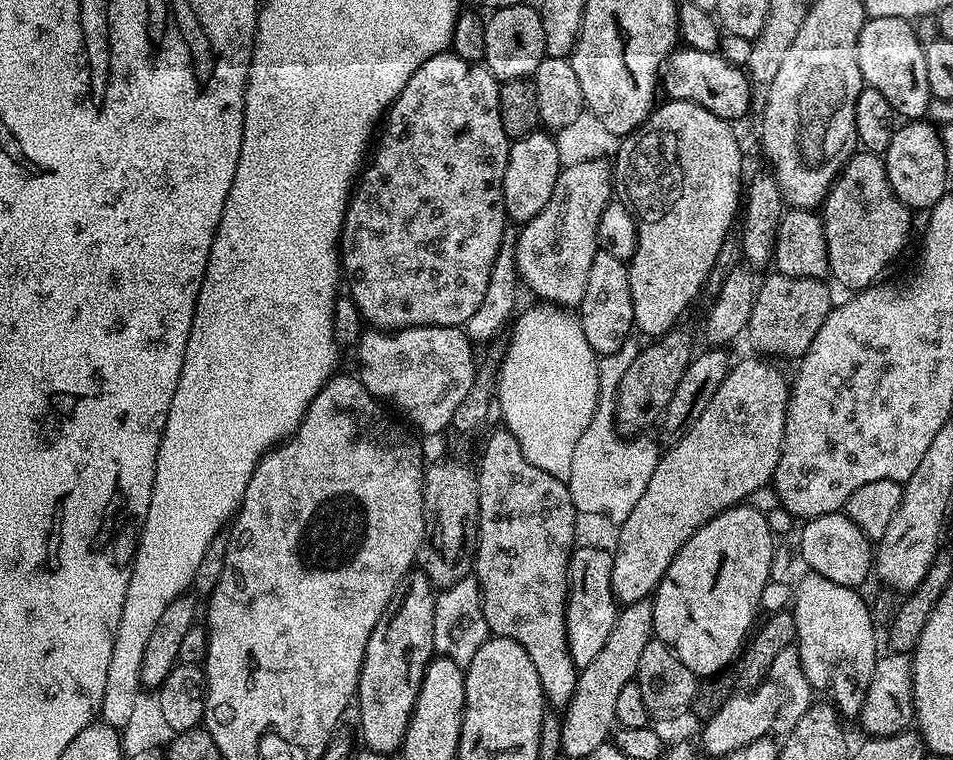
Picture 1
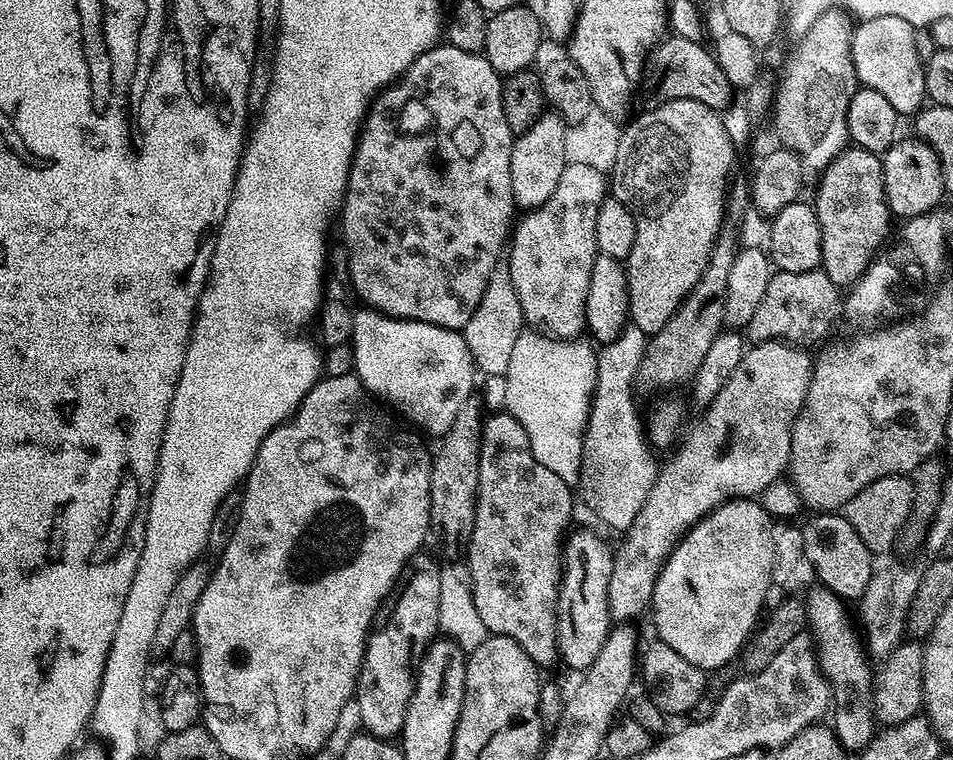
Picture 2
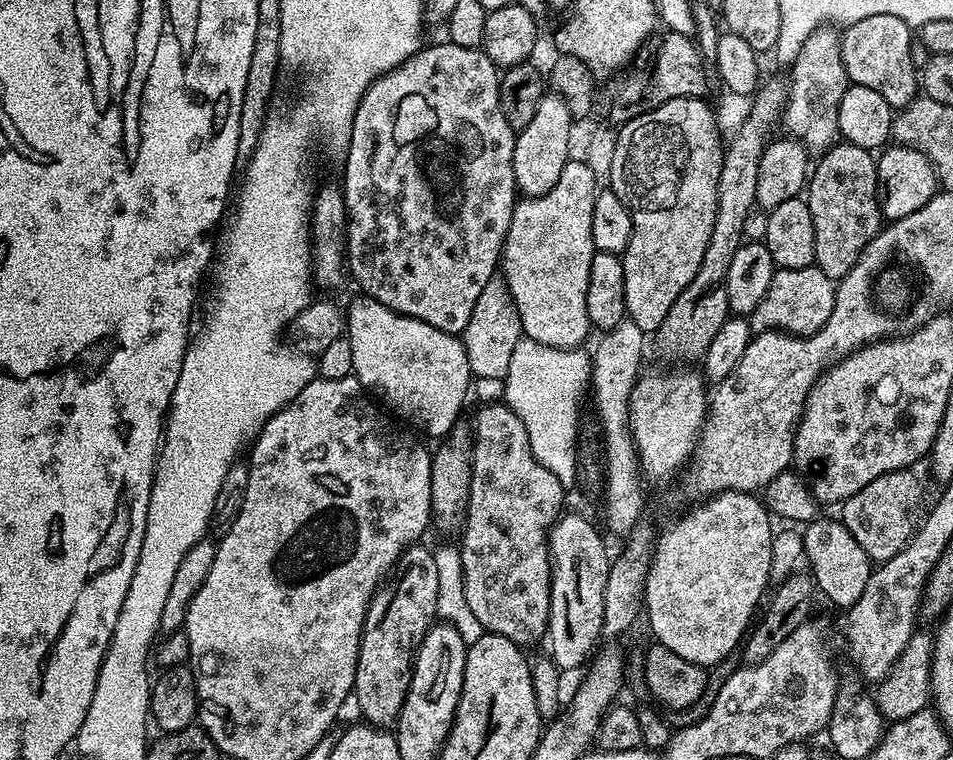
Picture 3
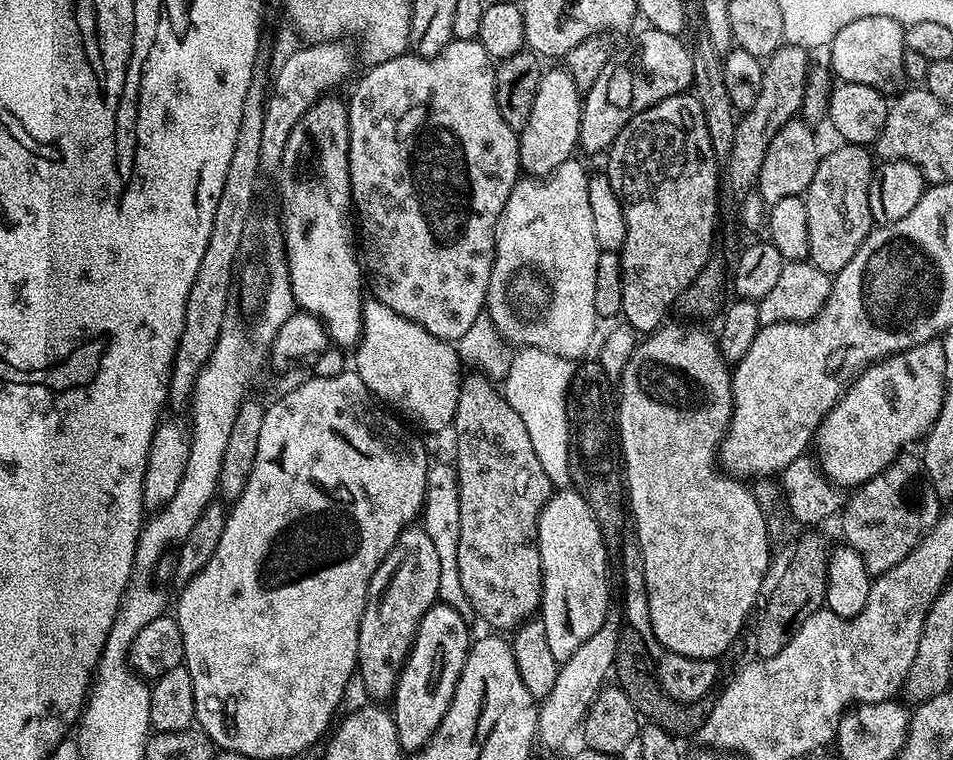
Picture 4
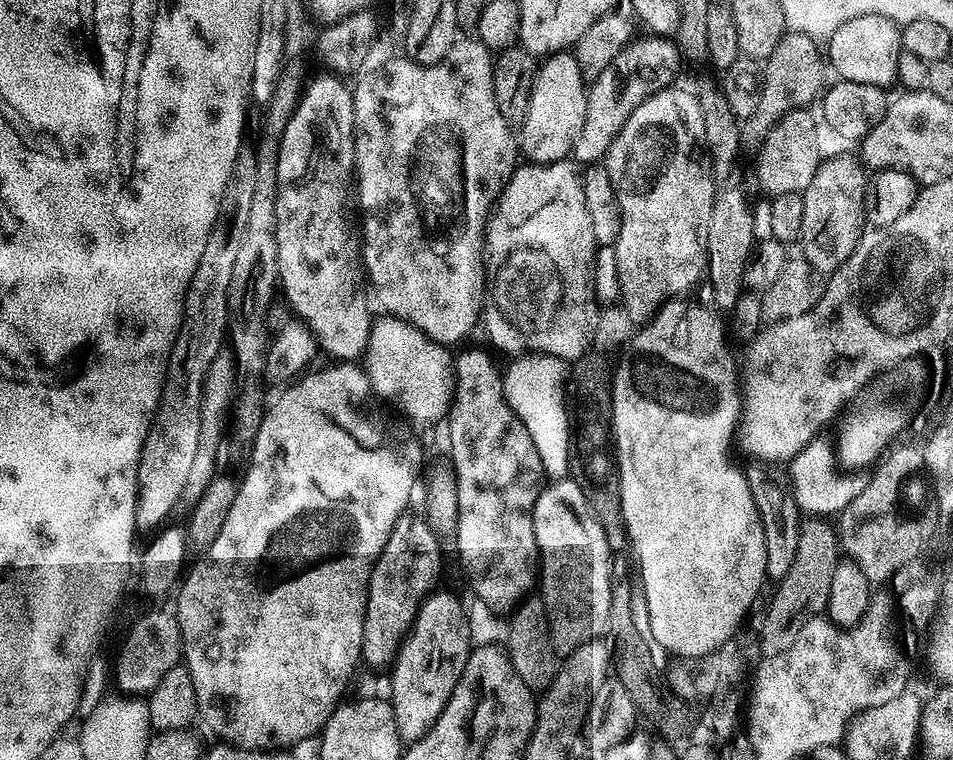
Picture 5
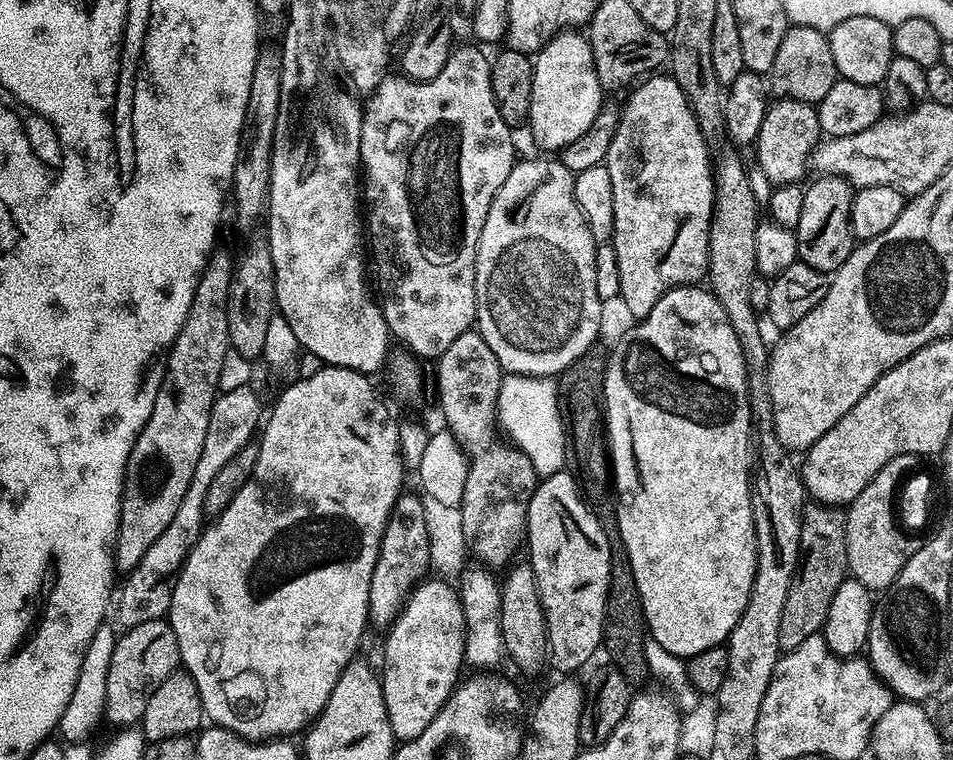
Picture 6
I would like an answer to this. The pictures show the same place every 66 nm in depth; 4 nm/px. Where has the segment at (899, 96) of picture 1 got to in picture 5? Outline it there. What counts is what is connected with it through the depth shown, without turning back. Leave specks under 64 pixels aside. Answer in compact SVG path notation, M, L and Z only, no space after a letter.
M862 15L844 22L829 37L826 56L829 65L836 70L836 76L850 82L863 82L867 85L887 89L888 84L897 83L896 71L900 46L900 28L890 18L878 15Z

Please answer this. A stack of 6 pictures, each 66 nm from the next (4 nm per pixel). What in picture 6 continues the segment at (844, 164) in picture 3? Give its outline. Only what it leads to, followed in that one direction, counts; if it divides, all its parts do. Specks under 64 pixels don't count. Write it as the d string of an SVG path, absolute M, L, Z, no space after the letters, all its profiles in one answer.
M840 176L815 177L812 185L804 188L802 198L802 218L798 218L798 226L794 229L798 242L799 263L810 266L814 270L831 274L837 272L850 258L854 247L852 234L852 197L854 189L847 180Z

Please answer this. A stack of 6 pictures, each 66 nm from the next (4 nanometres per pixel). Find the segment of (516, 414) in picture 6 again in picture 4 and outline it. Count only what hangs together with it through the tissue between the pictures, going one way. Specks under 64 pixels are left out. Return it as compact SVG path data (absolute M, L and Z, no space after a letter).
M521 347L513 355L509 374L502 381L504 396L514 406L518 418L526 422L530 430L530 442L534 442L534 454L542 462L542 470L550 478L553 489L569 487L568 479L568 387L574 371L573 361L550 354L546 350Z

